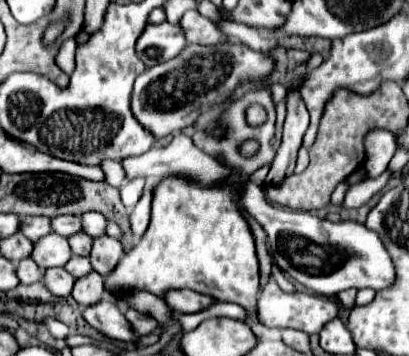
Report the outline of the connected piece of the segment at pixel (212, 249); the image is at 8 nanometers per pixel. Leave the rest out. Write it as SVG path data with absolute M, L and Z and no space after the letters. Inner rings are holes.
M229 168L233 174L229 174L229 178L225 178L225 180L221 180L219 184L215 184L215 186L199 186L197 182L193 182L193 180L189 180L189 178L181 178L181 176L167 176L167 178L161 178L155 186L153 186L153 204L151 204L151 224L149 224L149 228L147 228L147 232L143 234L143 238L141 238L141 242L135 246L135 248L131 248L125 256L123 256L123 260L119 262L119 266L107 276L107 280L105 280L105 286L107 286L107 290L111 290L111 292L127 292L127 290L131 290L131 288L137 288L137 290L147 290L147 292L151 292L151 294L157 294L157 296L161 296L165 290L169 290L169 288L191 288L193 292L199 292L199 294L207 294L207 296L211 296L211 298L217 298L217 302L233 302L233 304L239 304L245 312L247 312L247 318L245 318L245 322L251 326L251 332L257 336L257 340L263 340L267 334L269 334L269 328L267 326L263 326L259 320L257 320L257 298L259 298L259 262L257 262L257 254L255 254L255 240L253 240L253 232L251 232L251 226L249 226L249 222L245 220L245 216L243 216L243 210L241 210L241 192L243 192L243 188L245 188L245 184L247 184L247 180L249 180L249 176L243 176L239 170L235 170L235 168Z

